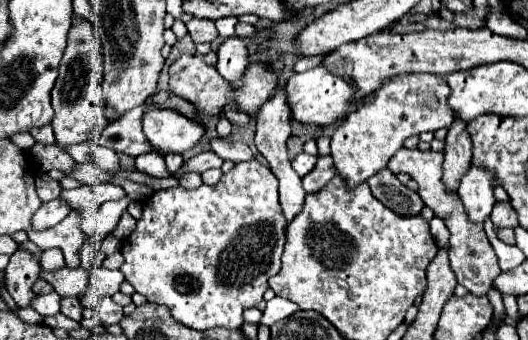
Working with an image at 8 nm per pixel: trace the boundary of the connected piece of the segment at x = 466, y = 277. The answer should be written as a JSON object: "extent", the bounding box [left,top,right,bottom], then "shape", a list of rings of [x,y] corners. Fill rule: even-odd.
{"extent":[387,148,501,296],"shape":[[[401,148],[387,164],[387,168],[397,174],[397,172],[405,172],[409,174],[417,184],[419,184],[419,190],[421,190],[421,200],[433,208],[433,212],[445,220],[449,232],[451,232],[451,238],[449,238],[449,250],[451,250],[451,268],[459,280],[461,286],[465,286],[471,294],[475,296],[487,296],[487,292],[491,290],[491,284],[493,280],[501,274],[499,270],[499,264],[487,236],[485,236],[485,230],[483,226],[479,224],[471,224],[467,220],[467,214],[463,210],[463,204],[457,196],[449,196],[445,192],[445,186],[441,182],[441,176],[443,176],[443,152],[433,152],[433,150],[427,150],[427,152],[421,152],[421,150],[407,150],[407,148]]]}

